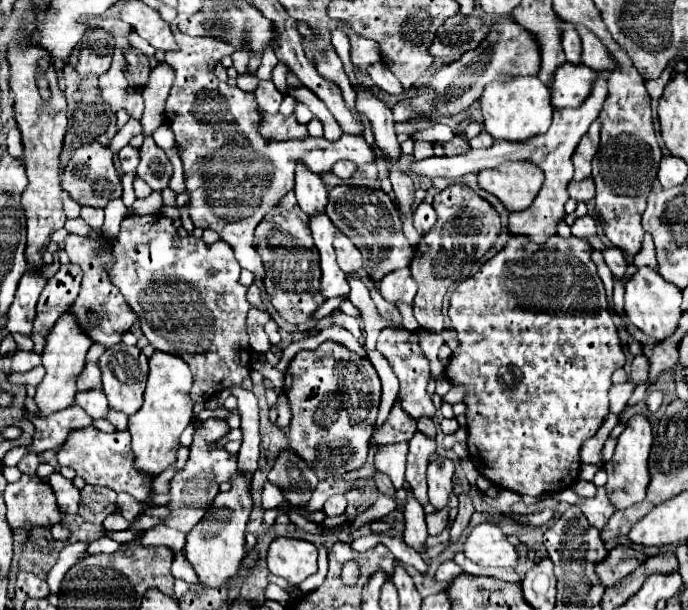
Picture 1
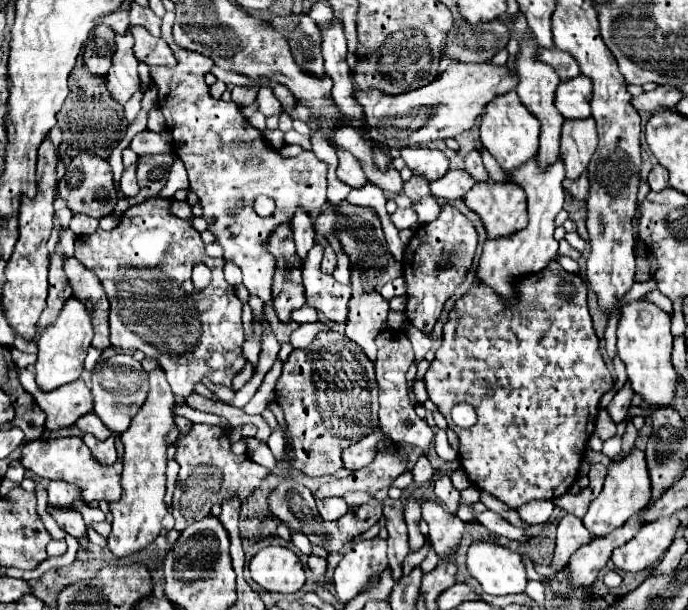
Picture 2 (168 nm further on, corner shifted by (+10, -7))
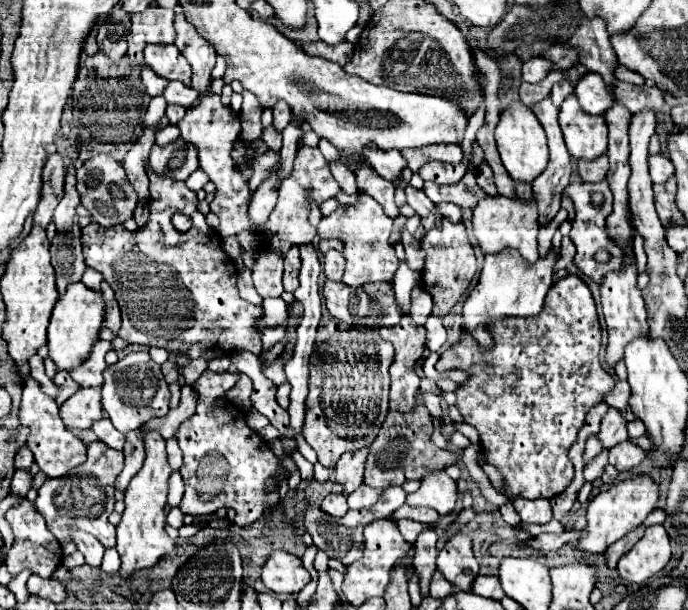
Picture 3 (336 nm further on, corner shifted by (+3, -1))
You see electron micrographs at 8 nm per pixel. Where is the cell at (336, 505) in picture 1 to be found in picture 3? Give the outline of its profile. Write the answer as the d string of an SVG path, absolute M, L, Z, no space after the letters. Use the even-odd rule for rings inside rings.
M342 492L338 494L328 494L324 498L324 502L320 504L320 508L332 516L344 516L348 512L348 504L346 504L346 496Z

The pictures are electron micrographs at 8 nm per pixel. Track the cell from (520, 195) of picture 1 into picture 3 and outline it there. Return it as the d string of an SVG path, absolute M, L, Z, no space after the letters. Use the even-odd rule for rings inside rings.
M486 194L472 210L472 224L474 224L474 236L482 246L484 254L500 252L502 248L510 246L516 248L522 254L522 258L526 258L528 262L538 258L536 238L538 238L540 222L538 222L538 208L534 198L522 200L522 198L506 198L502 194L496 196Z

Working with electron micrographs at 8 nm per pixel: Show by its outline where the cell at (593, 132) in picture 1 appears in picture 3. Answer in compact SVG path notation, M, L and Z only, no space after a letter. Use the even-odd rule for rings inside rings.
M570 94L560 106L560 126L568 152L576 160L596 160L608 146L608 124L602 116L590 116L580 110L576 96Z

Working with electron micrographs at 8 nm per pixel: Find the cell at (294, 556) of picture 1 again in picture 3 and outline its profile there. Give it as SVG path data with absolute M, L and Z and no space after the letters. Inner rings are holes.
M274 550L262 566L262 582L276 594L298 594L310 582L310 574L298 556Z

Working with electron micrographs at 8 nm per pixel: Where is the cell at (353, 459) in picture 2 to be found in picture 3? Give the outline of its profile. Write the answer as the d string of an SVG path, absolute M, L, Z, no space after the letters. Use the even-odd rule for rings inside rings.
M360 448L356 452L342 454L336 468L324 468L320 462L316 462L314 464L314 478L320 482L324 482L324 480L340 482L344 486L342 492L348 496L350 492L354 492L362 484L360 478L364 474L366 458L368 458L368 448Z

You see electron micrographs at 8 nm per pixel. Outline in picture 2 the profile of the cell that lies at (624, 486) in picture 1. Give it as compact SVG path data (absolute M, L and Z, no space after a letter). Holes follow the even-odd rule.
M633 448L631 456L623 458L621 462L609 464L605 486L603 486L601 494L591 502L587 514L583 516L581 522L589 530L591 538L603 538L609 532L613 532L615 528L621 528L621 524L625 524L633 514L641 512L649 504L649 500L651 500L651 480L649 480L649 472L647 472L645 454L639 448Z

